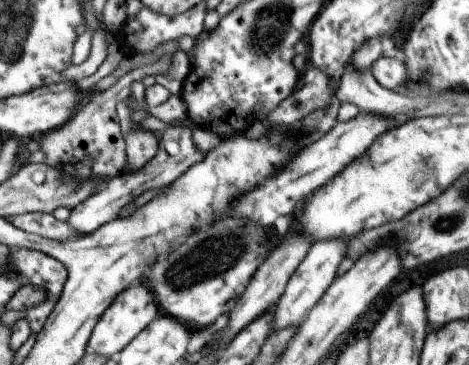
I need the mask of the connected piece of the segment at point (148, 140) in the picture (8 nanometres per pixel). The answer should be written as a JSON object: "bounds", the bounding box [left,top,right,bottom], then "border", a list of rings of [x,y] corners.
{"bounds":[124,125,160,172],"border":[[[132,125],[131,131],[125,137],[127,144],[127,161],[124,172],[139,171],[148,161],[151,161],[160,148],[160,134],[144,131]]]}

